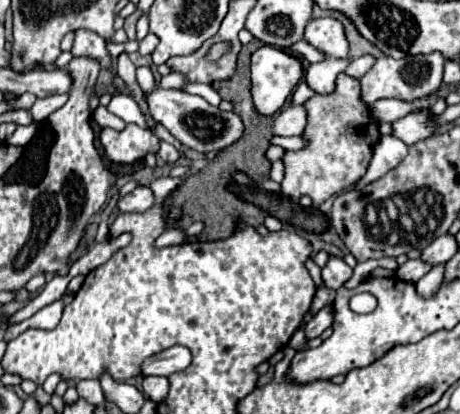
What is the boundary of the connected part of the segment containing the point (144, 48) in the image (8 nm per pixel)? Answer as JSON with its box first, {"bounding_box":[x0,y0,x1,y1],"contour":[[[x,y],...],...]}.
{"bounding_box":[139,33,159,55],"contour":[[[149,33],[145,39],[141,39],[141,41],[139,41],[139,53],[141,53],[141,55],[151,55],[151,53],[153,53],[153,49],[157,47],[157,43],[159,43],[157,35]]]}

